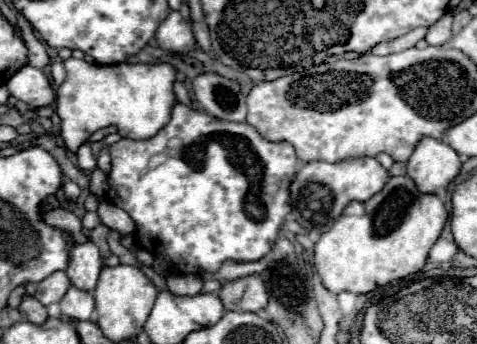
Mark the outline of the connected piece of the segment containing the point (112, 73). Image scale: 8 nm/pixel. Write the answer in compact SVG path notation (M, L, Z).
M65 60L67 78L57 90L57 114L61 118L61 138L65 148L77 154L87 138L101 130L115 126L121 138L147 140L153 138L167 122L177 104L173 84L177 72L167 64L91 64L85 60Z

